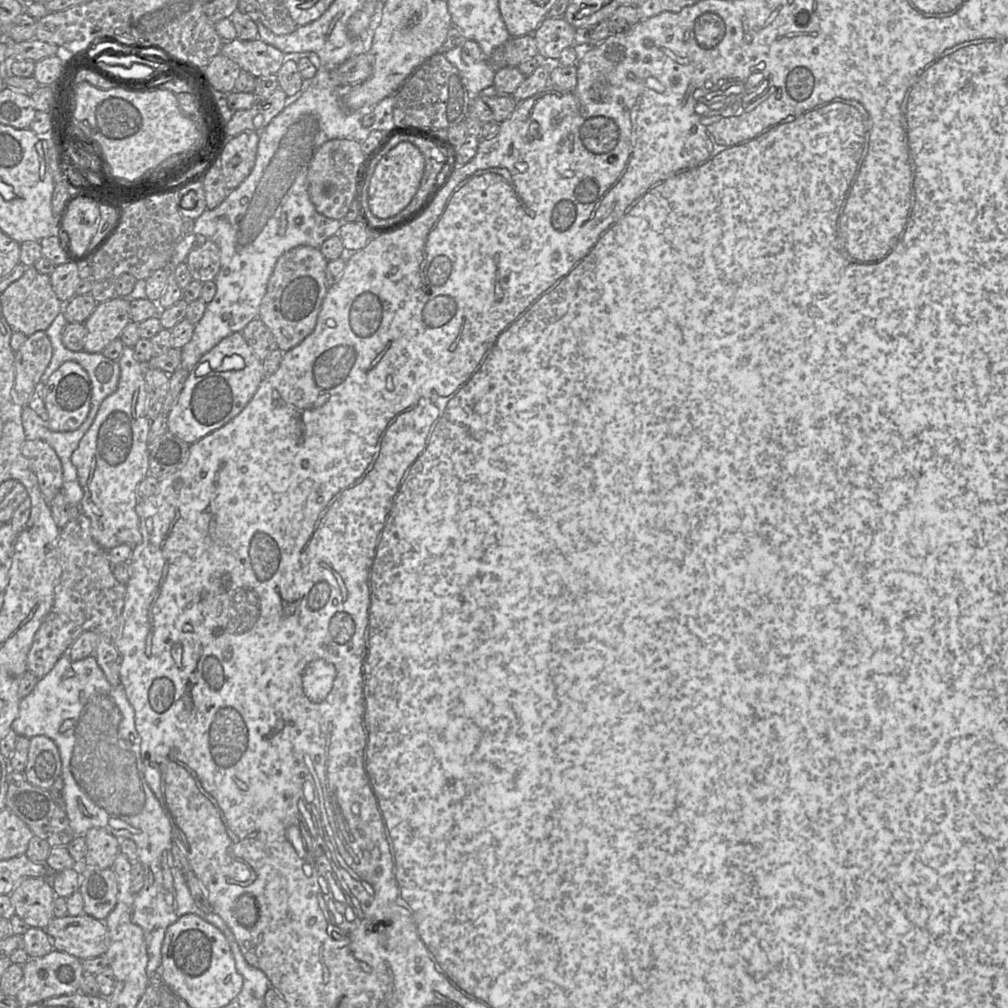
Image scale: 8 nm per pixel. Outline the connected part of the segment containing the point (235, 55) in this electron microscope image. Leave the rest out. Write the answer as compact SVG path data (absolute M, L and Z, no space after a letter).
M262 40L224 41L220 54L235 62L242 71L255 78L273 75L285 61L285 54Z

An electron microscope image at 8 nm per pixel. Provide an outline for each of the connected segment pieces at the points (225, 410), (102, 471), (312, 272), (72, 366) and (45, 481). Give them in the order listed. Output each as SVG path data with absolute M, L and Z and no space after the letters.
M241 332L222 339L190 370L168 414L168 431L187 444L195 443L237 416L252 399L263 378L262 361Z
M127 346L118 358L118 364L120 376L117 389L103 400L92 425L71 456L83 489L81 512L91 521L92 538L105 550L122 544L134 547L141 542L140 520L136 513L137 487L149 475L148 432L151 421L147 417L145 365L136 359L133 347Z
M310 246L294 247L278 258L260 303L258 318L271 331L282 353L302 343L313 332L328 291L327 264L320 249Z
M66 361L55 370L45 385L46 425L52 431L76 430L86 419L91 406L91 380L76 362Z
M25 440L22 454L37 477L42 495L48 502L61 492L62 465L54 449L42 440Z

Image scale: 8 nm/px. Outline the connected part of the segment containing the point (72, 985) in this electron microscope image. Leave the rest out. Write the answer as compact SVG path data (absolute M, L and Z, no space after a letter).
M56 949L42 957L29 958L23 965L24 986L16 996L20 1007L80 992L85 974L81 961Z

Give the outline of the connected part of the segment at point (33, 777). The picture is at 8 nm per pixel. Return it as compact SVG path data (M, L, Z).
M44 735L30 738L28 760L23 771L27 781L48 790L61 772L62 762L55 742Z

